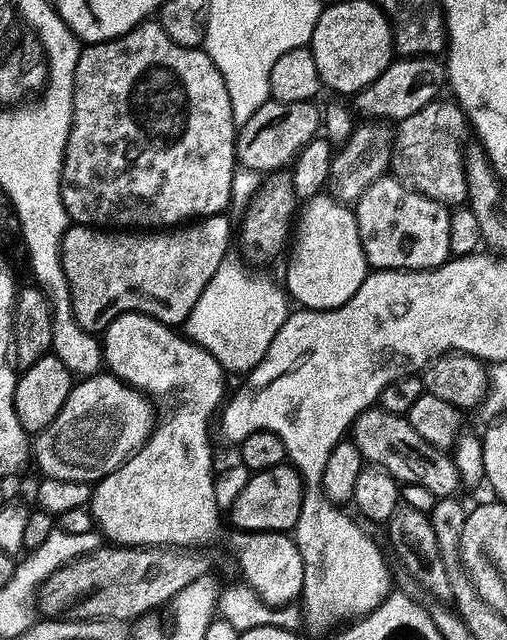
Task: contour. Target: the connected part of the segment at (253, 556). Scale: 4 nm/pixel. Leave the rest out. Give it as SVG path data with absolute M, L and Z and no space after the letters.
M236 531L233 534L230 545L242 569L245 584L274 610L295 604L301 598L304 585L304 561L297 540L285 532L256 534Z

